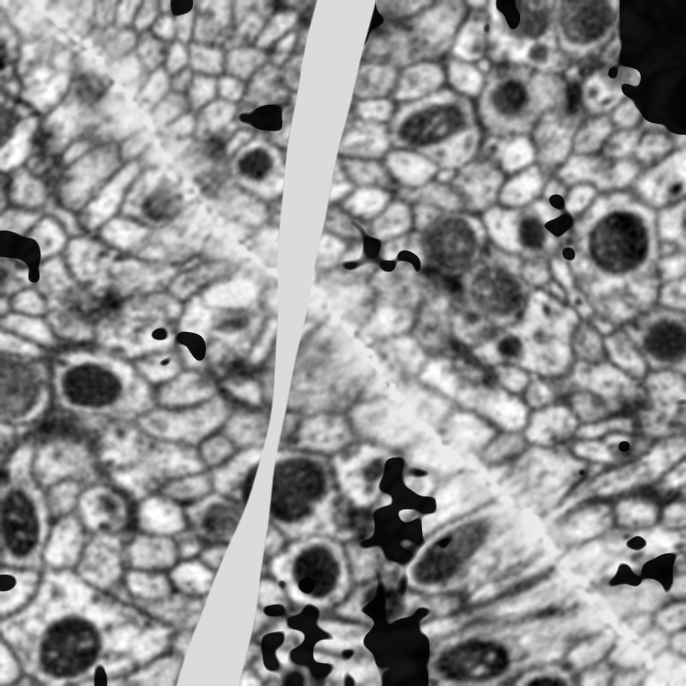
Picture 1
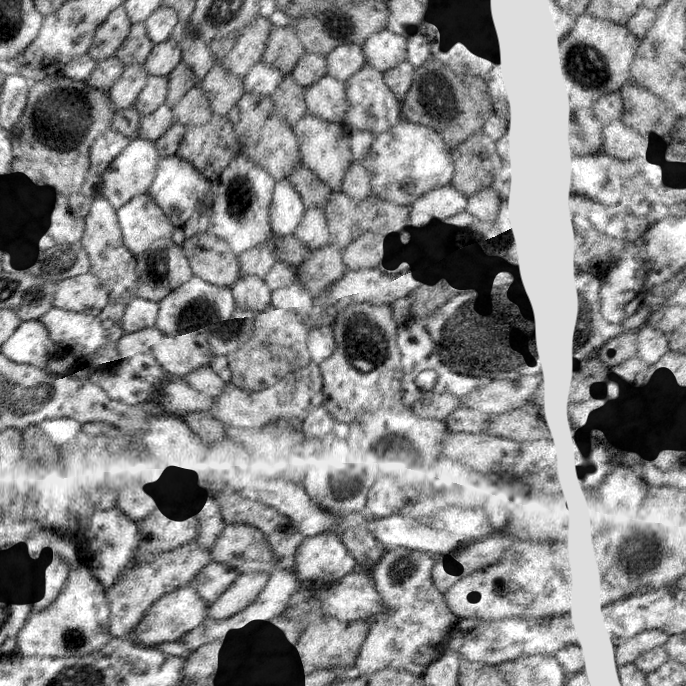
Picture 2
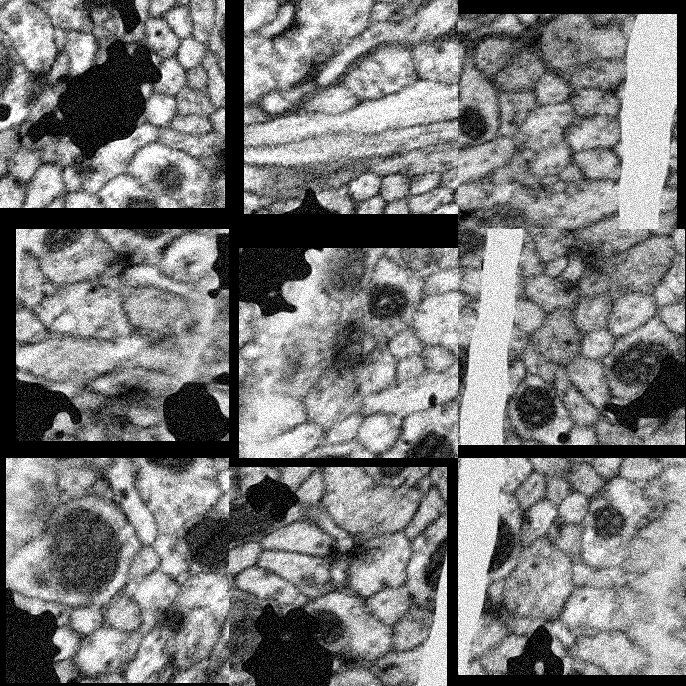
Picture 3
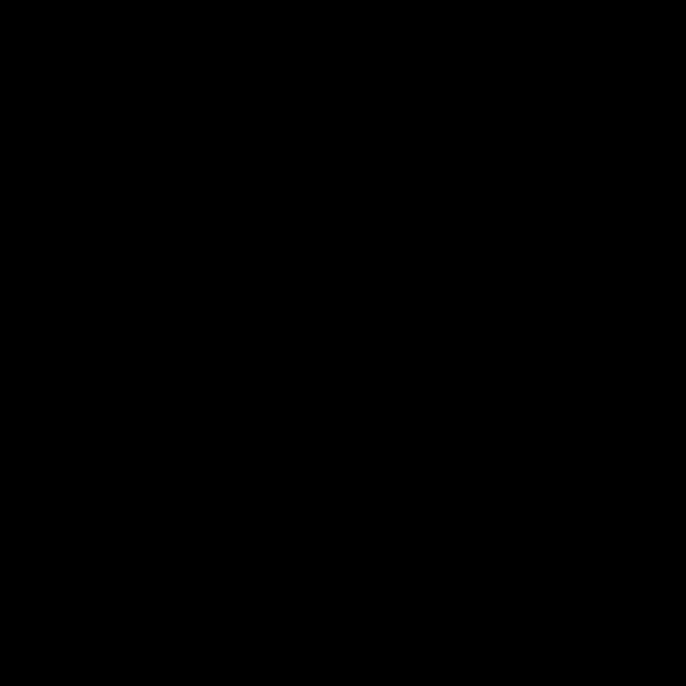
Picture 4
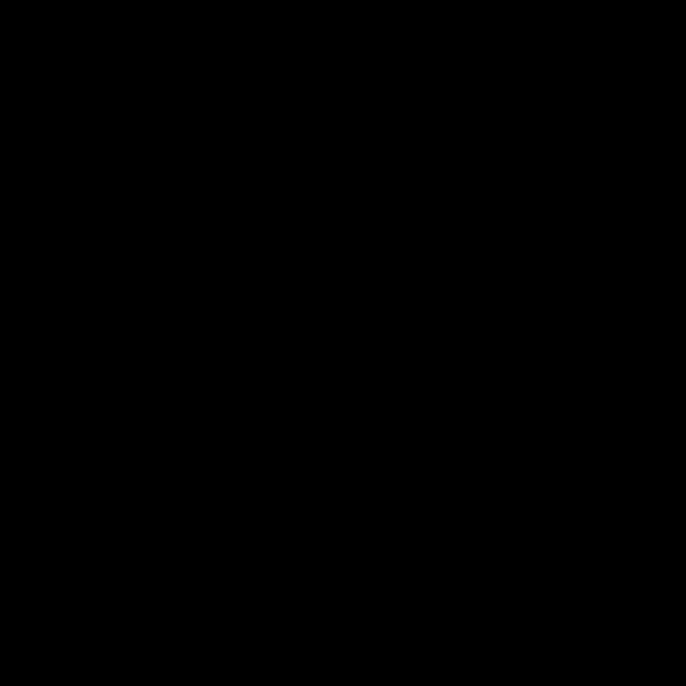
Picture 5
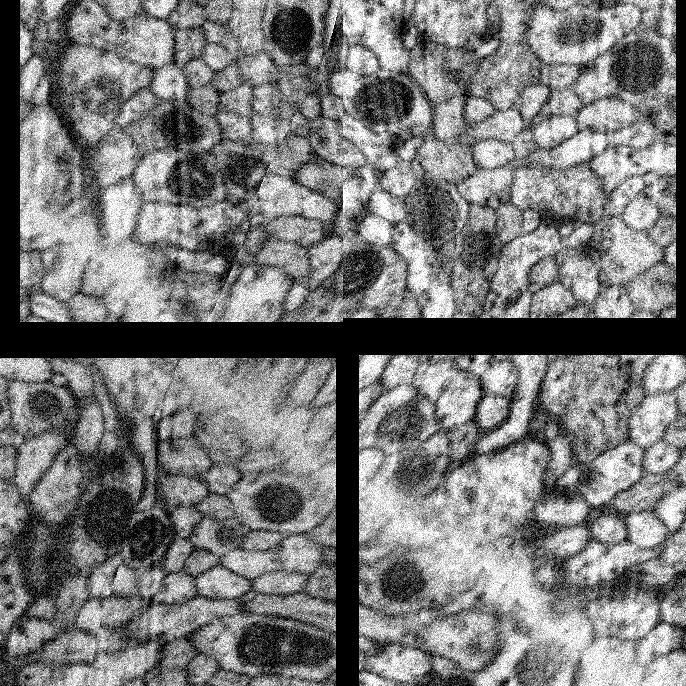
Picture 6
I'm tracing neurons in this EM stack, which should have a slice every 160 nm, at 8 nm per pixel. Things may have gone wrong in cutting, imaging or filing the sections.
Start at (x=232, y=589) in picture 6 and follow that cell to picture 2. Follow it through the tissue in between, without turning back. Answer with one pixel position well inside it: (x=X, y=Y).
(x=216, y=580)

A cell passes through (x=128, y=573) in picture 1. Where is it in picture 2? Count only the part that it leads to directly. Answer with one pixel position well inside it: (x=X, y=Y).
(x=178, y=613)

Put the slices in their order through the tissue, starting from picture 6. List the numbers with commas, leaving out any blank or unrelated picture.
6, 1, 3, 2

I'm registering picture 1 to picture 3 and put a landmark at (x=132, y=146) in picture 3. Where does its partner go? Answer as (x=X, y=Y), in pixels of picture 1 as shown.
(x=141, y=174)

